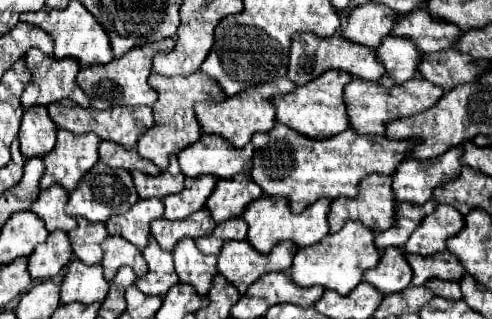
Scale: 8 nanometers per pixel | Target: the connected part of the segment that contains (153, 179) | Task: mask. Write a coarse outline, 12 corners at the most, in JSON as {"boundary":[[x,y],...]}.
{"boundary":[[178,156],[168,170],[150,176],[134,170],[140,198],[164,198],[182,192],[186,176]]}

